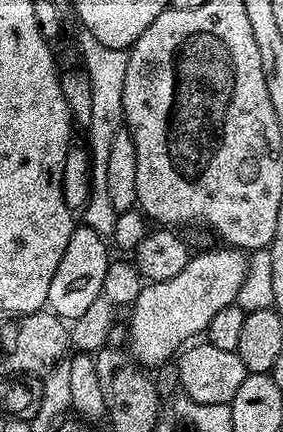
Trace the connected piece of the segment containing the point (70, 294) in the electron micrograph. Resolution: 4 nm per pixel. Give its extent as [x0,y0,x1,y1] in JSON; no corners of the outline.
[47,224,112,320]

